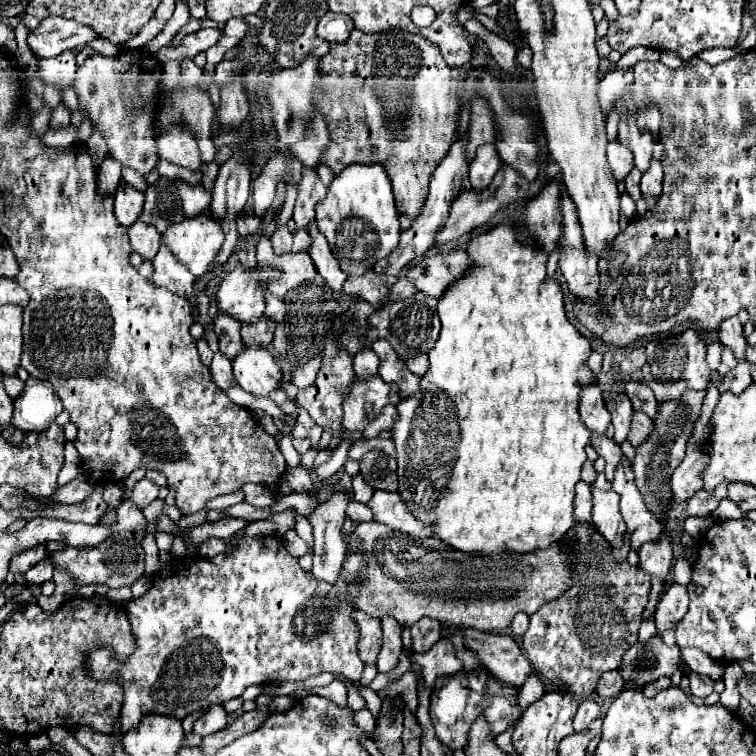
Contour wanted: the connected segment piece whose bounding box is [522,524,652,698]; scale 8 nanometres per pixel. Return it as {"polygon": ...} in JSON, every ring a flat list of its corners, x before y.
{"polygon":[[576,524,572,530,568,530,566,538,574,542,570,544,570,556,574,558,576,586,572,586,562,598,548,602,530,616,530,626,522,638,522,646,540,678,544,678,548,684,564,684,574,698,588,698,594,692,598,678,608,670,616,670,624,652,638,640,638,628,642,624,642,612,648,604,652,584,650,576,642,572,640,566,630,566,626,562,616,564,610,558,610,544,594,526]]}

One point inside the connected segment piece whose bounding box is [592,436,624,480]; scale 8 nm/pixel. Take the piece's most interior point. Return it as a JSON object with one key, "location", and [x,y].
{"location":[612,454]}

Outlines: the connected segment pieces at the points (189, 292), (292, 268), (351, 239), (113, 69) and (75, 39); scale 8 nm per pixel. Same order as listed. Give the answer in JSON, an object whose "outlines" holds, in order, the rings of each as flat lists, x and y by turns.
{"outlines":[[[164,244,160,246,160,252,154,256,152,264,154,264,154,272,148,278,148,282,154,288,168,288,170,292,182,298,190,298,196,294,194,276,190,274,190,270,186,270,186,266,182,266,172,258,172,254,164,248]],[[260,238,256,258,258,258,260,268,270,266,270,268,280,270,280,278,270,278,270,282,266,284,268,290,278,298,284,298,288,290,292,290,296,286,304,286,318,276,308,252,276,256,268,238]],[[352,164,346,170,342,170,342,174,338,174,328,186,326,198,316,206,316,226,320,234,326,236,330,250,338,260,376,262,386,254,394,252,400,238,400,222,398,222,398,210,394,206,392,186,386,176,386,170,378,164]],[[146,48,120,50,114,56,94,52,76,70,76,94,80,110,84,110,94,128,100,130,108,144,108,154,122,166,130,166,146,176,158,162,154,116,160,106,160,74,158,64]],[[50,16,44,18,38,28,30,30,28,46,38,58,56,58,58,54,84,46,98,38,90,26,80,26,74,20]]]}

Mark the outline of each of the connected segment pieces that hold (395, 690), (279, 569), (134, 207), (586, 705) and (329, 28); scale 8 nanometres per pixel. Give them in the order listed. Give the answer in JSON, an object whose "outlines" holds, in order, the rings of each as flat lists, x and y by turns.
{"outlines":[[[404,672,398,680,390,682,384,690,380,690,380,692,378,692,380,700,386,698,386,694,402,694,406,706,408,706,412,712,416,712,416,706,418,706,418,704,416,704,416,678,414,678,412,672]],[[242,536,240,542,238,542,238,548,226,556,222,566,216,566,212,560,206,560,206,558,176,558,176,560,172,560,172,562,162,566,162,570,154,576,152,588,144,596,134,598,126,606,128,620,132,624,134,638,136,638,134,654,130,654,130,658,126,658,126,662,118,662,110,648,104,648,104,646,100,648,98,646,98,648,92,650,92,654,86,654,86,668,88,668,88,672,90,672,90,676,94,680,118,680,118,682,122,682,124,702,122,702,122,708,120,708,120,734,126,734,128,730,136,728,146,714,162,714,162,716,174,716,174,718,182,720,184,716,200,712,200,710,212,706,212,704,224,704,224,702,228,702,232,698,242,696,244,688,248,688,252,684,282,682,282,680,304,680,308,676,316,676,316,674,322,674,322,672,342,674,350,682,358,682,360,674,362,674,362,668,364,668,364,662,358,658,358,650,356,650,358,628,356,628,356,624,354,624,354,620,350,616,354,606,352,606,352,598,348,596,348,588,350,588,352,580,358,580,364,574,366,574,366,564,364,564,362,554,348,550,346,552,346,560,342,564,342,572,340,572,338,582,336,584,320,582,320,580,316,580,312,576,312,572,304,572,300,568,298,558,290,556,288,550,286,550,284,540,276,538,276,536,256,536,256,538]],[[126,184,118,186,116,196,114,196,114,214,120,222,120,226,130,228,138,220,142,206,144,206,144,192,140,192,132,186,126,186]],[[584,700,574,716,574,732,582,732,590,726,590,722,594,722,600,716,600,706,592,700]],[[326,12,318,22,316,34,326,42,346,42,352,28,354,28,354,24,350,22,350,16]]]}

